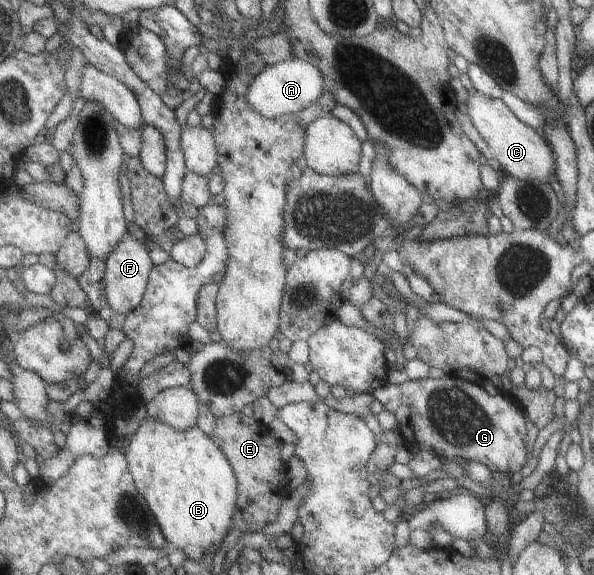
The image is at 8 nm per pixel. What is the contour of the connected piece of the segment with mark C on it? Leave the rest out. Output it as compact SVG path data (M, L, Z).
M476 91L469 93L468 103L465 105L472 125L488 143L492 162L502 175L521 180L537 179L538 182L550 184L550 178L557 169L557 163L548 140L542 134L522 123L500 99L491 98Z

